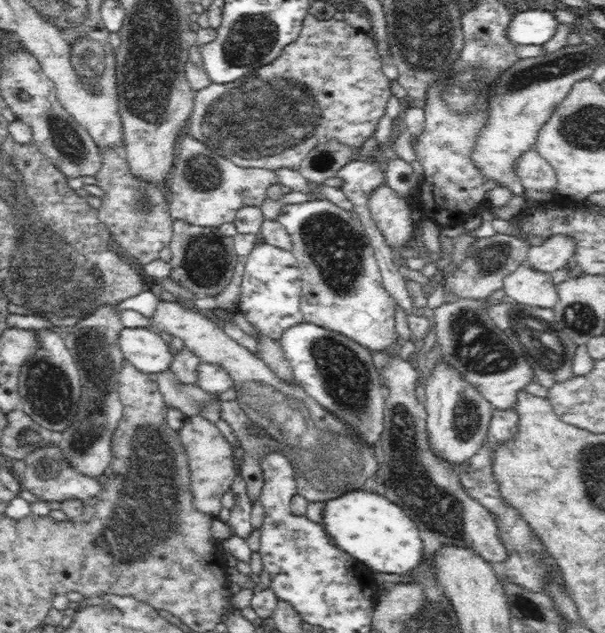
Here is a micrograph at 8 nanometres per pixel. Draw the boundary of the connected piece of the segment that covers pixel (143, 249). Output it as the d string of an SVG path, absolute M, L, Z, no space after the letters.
M104 146L99 149L101 165L96 172L97 186L104 189L106 197L102 207L97 209L97 218L106 223L114 241L130 257L138 259L144 266L155 259L160 259L160 251L168 247L172 239L172 222L169 212L169 201L166 186L150 184L150 181L139 179L130 170L128 160L116 150L116 146Z

